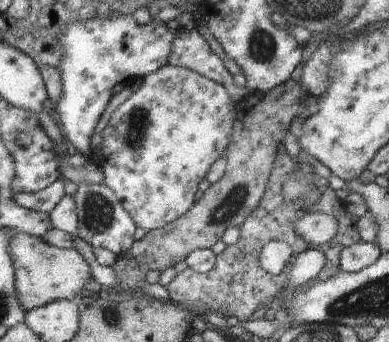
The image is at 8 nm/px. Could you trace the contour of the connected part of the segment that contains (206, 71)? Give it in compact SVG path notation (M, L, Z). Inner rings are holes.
M197 27L190 31L180 28L175 32L168 65L184 67L184 69L194 71L194 73L222 85L236 103L253 95L250 89L236 85L233 75L212 52Z

